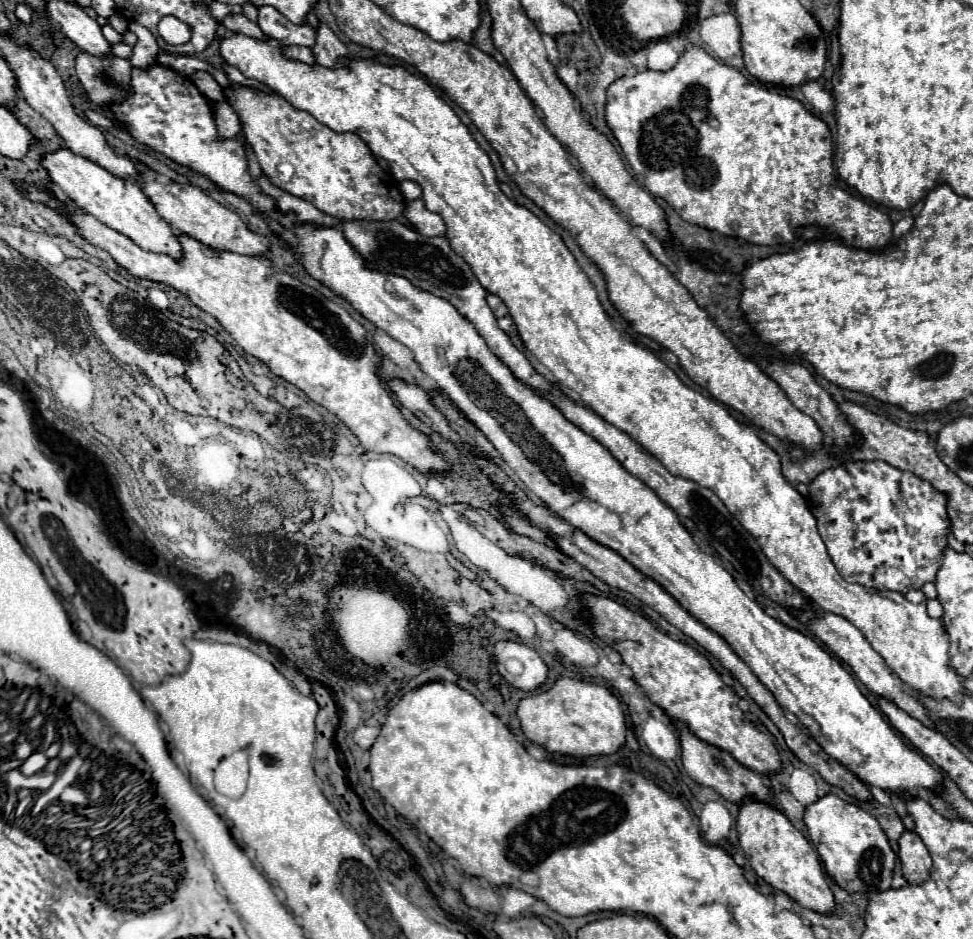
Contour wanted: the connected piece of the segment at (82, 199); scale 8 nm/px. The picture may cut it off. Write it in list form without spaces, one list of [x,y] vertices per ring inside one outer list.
[[[57,150],[53,154],[47,154],[43,158],[43,166],[47,168],[53,184],[57,184],[79,208],[95,216],[105,226],[117,230],[119,234],[125,234],[147,252],[167,254],[173,260],[183,258],[183,246],[177,236],[179,232],[159,216],[157,208],[151,204],[151,200],[145,196],[135,180],[119,180],[91,160],[75,156],[71,150]]]

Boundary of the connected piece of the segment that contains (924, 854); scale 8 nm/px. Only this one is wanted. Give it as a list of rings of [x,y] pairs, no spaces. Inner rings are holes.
[[[903,832],[899,838],[899,860],[909,884],[921,884],[931,870],[931,856],[915,832]]]

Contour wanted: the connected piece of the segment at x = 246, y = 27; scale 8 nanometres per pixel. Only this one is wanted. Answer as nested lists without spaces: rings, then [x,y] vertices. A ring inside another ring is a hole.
[[[227,14],[223,18],[223,24],[233,34],[245,34],[245,36],[255,38],[255,40],[267,40],[267,36],[261,32],[261,28],[257,24],[253,24],[251,20],[247,20],[245,16],[241,16],[241,14]]]

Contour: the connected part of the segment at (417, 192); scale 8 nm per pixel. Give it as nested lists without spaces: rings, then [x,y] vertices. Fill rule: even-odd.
[[[403,180],[403,182],[401,182],[401,192],[403,192],[405,200],[421,198],[421,188],[419,188],[419,184],[415,184],[413,180]]]

